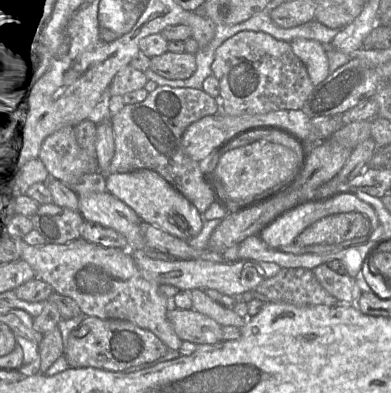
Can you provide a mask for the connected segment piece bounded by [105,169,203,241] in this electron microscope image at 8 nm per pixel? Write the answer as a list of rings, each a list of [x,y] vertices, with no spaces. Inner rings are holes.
[[[140,169],[114,173],[107,175],[105,181],[106,191],[130,207],[141,221],[185,241],[196,237],[202,230],[202,214],[157,172]]]

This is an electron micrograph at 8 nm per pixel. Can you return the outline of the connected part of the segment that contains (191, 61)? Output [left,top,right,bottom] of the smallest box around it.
[150,51,196,80]

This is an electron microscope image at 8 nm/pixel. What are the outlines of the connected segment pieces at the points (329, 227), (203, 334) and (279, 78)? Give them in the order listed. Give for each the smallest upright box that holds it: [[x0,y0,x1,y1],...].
[[295,213,370,246],[167,307,223,345],[211,31,315,116]]

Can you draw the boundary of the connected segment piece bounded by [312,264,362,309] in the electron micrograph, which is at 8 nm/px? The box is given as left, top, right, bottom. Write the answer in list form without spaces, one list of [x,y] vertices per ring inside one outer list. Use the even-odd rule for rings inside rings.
[[[321,264],[312,271],[321,286],[339,303],[350,303],[359,309],[358,300],[362,295],[362,290],[355,278],[338,274],[326,264]]]

